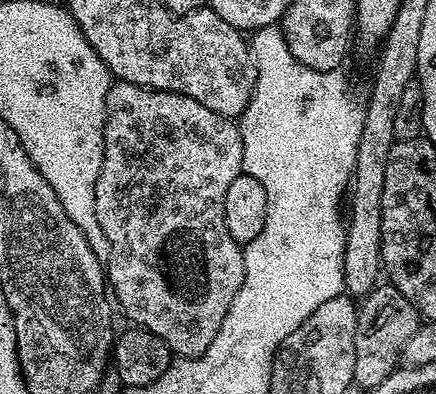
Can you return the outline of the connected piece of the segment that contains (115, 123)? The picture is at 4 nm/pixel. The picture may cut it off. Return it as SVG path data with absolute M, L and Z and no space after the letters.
M124 80L112 83L107 95L107 121L105 122L105 146L103 147L103 165L97 178L95 201L97 202L97 222L101 222L101 230L109 242L109 258L105 261L105 275L114 299L123 307L132 325L157 334L172 350L176 357L192 360L205 350L217 338L217 330L221 330L221 322L231 308L233 298L237 298L237 290L241 290L241 282L245 278L245 262L243 248L229 234L229 226L225 226L225 193L233 178L243 172L243 143L239 133L239 125L232 117L222 116L209 106L201 106L193 98L176 92L157 92L154 88L142 88L140 84L130 84Z

